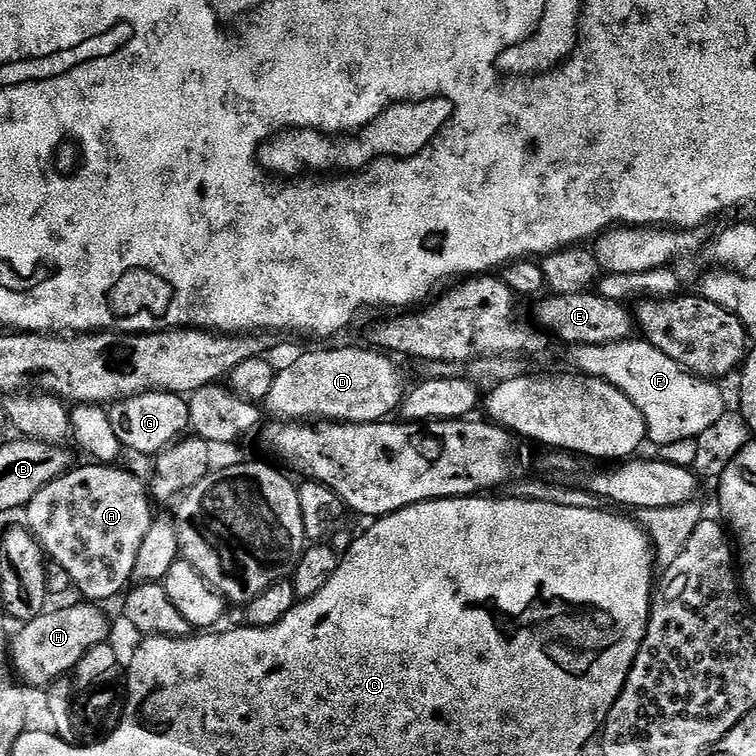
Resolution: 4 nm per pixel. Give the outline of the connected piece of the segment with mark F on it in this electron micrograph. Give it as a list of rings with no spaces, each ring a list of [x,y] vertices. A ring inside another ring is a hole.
[[[633,338],[609,344],[578,344],[571,352],[583,375],[610,382],[636,403],[648,423],[648,440],[656,446],[697,439],[726,410],[719,383],[688,372],[649,340]]]

